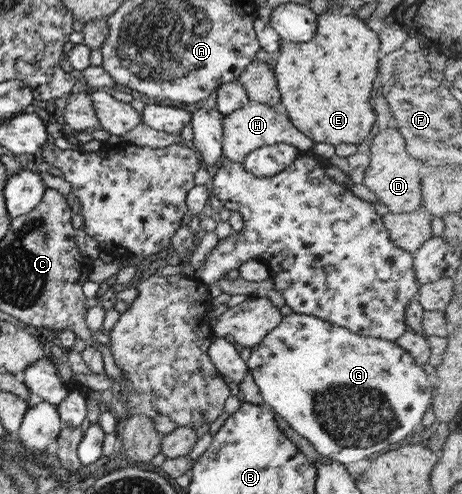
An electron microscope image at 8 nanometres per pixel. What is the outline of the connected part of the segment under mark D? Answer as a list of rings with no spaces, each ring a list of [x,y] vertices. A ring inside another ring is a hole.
[[[393,125],[372,137],[369,164],[361,183],[372,191],[391,213],[412,212],[421,207],[422,202],[420,178],[424,172],[424,166],[408,155],[403,138],[399,129]]]

